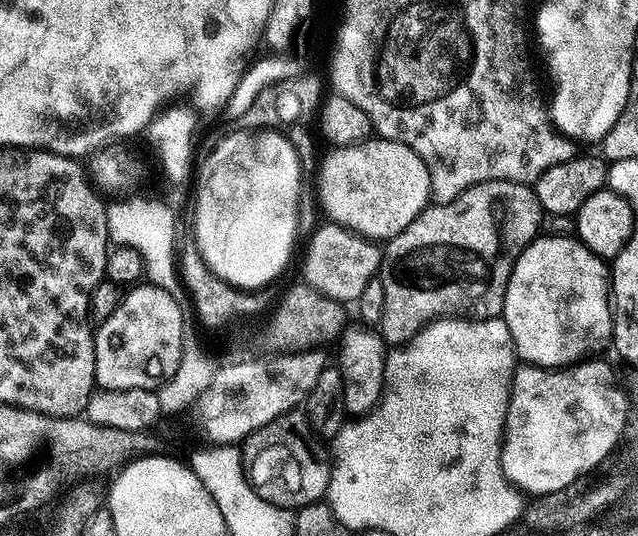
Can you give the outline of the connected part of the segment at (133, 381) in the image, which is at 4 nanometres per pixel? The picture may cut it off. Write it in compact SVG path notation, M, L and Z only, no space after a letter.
M142 282L131 287L130 292L121 297L112 310L112 314L103 324L97 325L94 332L94 378L99 389L132 390L133 388L149 388L157 390L162 383L180 366L181 358L181 324L184 315L175 298L167 291Z

